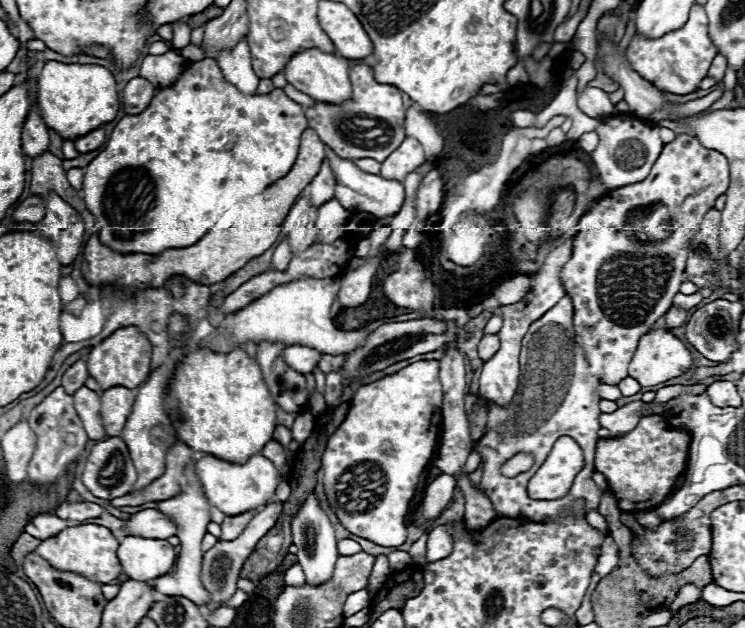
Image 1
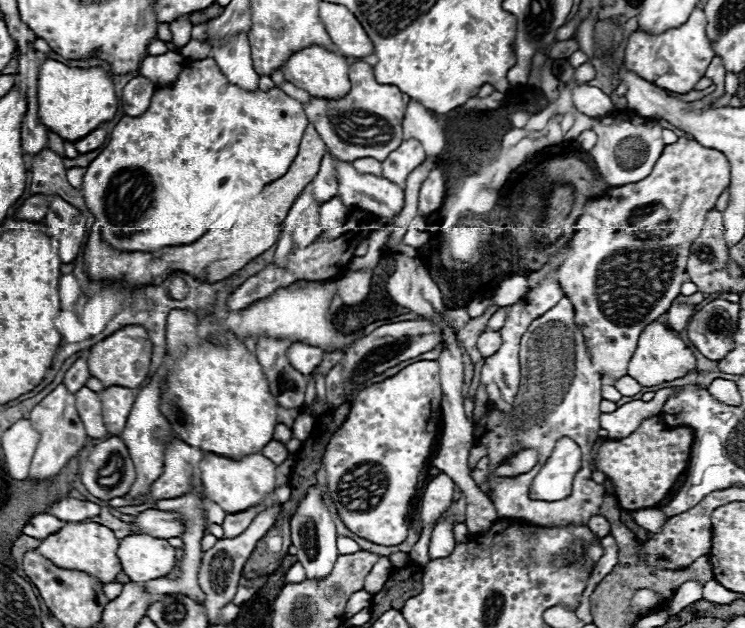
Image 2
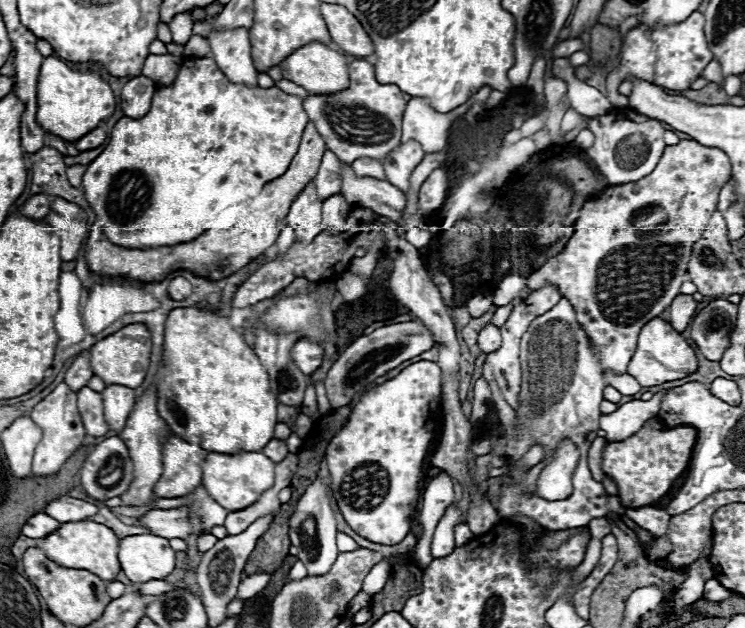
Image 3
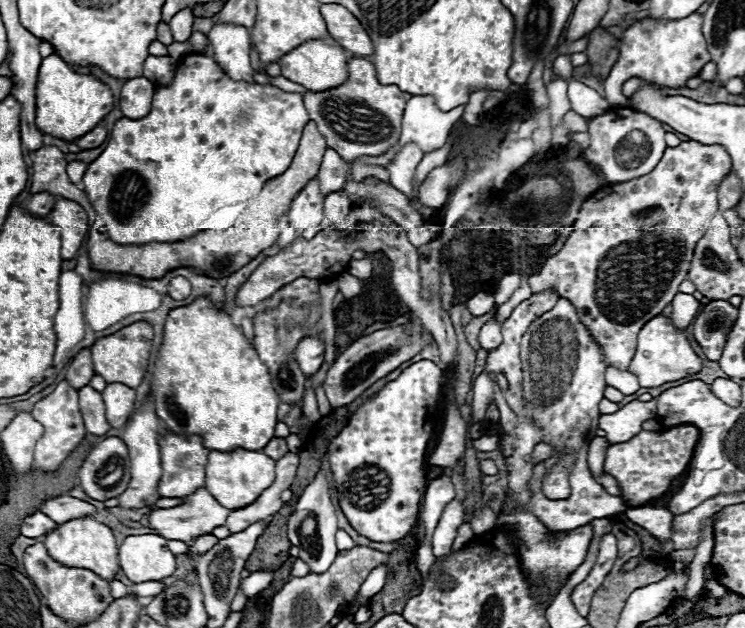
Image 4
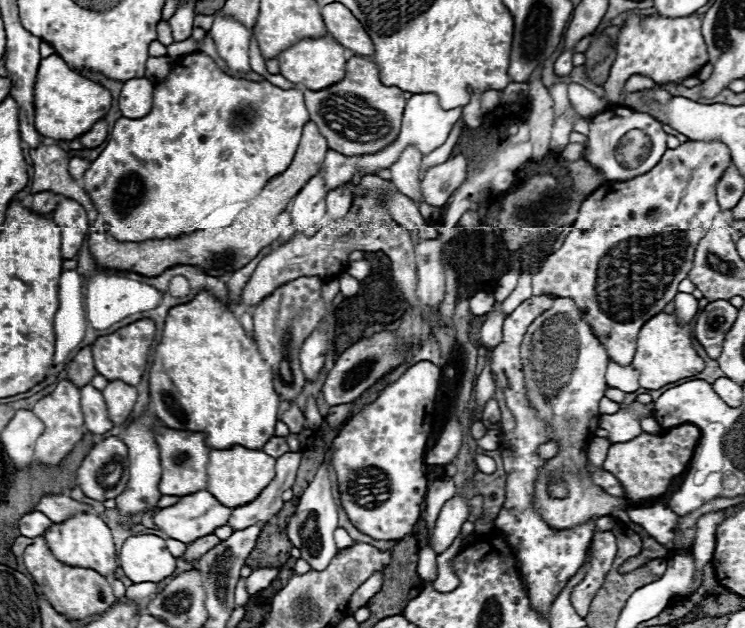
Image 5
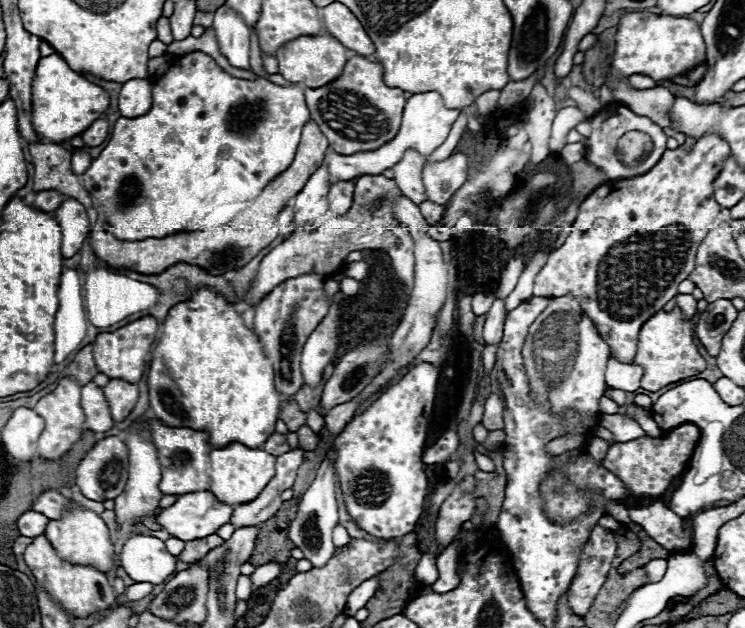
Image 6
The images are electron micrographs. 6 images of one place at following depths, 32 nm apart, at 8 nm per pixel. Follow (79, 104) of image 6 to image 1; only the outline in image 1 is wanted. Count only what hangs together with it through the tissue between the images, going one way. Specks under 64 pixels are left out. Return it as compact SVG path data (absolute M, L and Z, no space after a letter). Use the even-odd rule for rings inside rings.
M48 60L38 76L38 106L48 128L56 130L62 138L74 140L90 132L90 128L100 128L102 124L112 122L116 118L120 102L114 76L104 66L82 66Z

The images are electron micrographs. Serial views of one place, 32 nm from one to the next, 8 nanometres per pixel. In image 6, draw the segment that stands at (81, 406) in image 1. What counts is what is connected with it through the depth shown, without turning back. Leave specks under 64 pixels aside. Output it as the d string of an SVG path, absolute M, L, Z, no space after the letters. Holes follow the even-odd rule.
M88 382L82 386L82 408L86 414L86 428L94 432L106 432L112 428L114 420L110 416L108 402L104 398L104 392L94 382Z

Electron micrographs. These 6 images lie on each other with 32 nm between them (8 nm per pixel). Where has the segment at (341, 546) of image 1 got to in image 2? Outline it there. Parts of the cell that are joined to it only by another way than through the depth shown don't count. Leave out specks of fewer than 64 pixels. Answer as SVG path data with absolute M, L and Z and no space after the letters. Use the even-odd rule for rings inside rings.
M338 536L338 550L340 554L352 554L352 552L358 552L360 546L348 536Z

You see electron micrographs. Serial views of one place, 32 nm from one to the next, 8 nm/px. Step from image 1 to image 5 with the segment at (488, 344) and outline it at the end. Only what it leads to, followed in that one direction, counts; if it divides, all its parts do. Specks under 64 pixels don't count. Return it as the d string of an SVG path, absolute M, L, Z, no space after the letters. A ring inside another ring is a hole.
M496 302L494 308L488 312L486 322L482 324L480 330L480 340L482 346L498 346L502 342L502 324L504 324L504 314L502 314L502 302Z

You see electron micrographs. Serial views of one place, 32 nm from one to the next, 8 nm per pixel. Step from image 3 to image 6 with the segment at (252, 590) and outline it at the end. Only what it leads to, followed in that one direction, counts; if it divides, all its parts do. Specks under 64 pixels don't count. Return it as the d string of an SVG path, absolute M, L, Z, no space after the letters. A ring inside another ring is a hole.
M268 562L268 564L258 566L252 572L252 588L260 588L262 584L270 584L274 578L280 576L280 572L282 572L282 564L278 564L278 562Z

